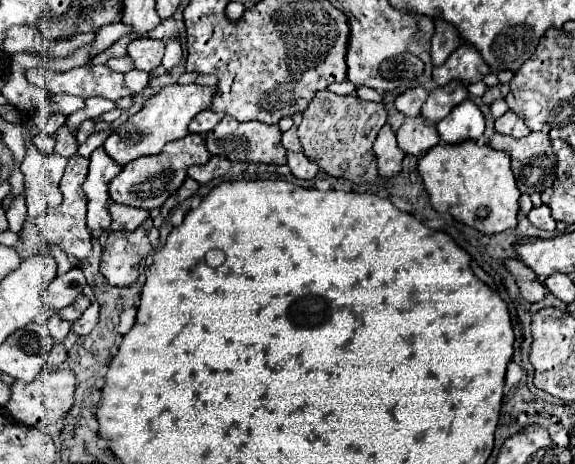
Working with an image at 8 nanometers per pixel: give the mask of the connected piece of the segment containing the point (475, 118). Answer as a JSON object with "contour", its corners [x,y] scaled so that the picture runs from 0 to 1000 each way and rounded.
{"contour":[[[809,213],[798,222],[763,269],[760,282],[774,308],[795,313],[805,304],[830,304],[843,282],[843,256],[833,239],[833,231]]]}

